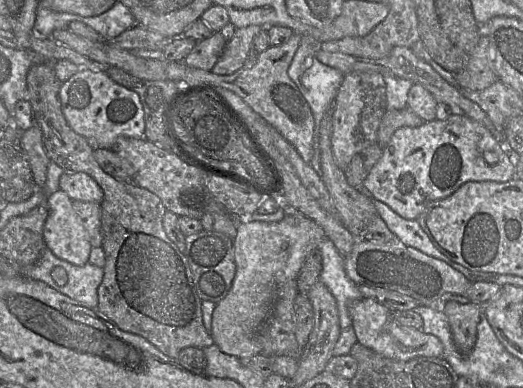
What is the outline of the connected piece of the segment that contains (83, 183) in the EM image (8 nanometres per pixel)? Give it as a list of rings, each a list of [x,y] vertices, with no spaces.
[[[64,171],[60,177],[60,189],[73,201],[93,202],[100,205],[104,197],[98,183],[83,172]]]

